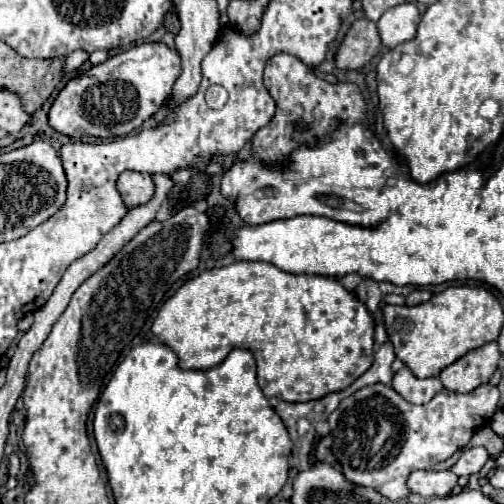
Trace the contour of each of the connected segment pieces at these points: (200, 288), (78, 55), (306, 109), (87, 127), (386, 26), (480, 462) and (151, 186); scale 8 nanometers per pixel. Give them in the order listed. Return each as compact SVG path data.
M235 261L185 281L161 307L153 321L153 333L179 353L179 365L183 365L183 369L211 369L219 365L231 349L249 349L255 355L257 381L265 397L277 397L287 403L307 403L347 389L373 365L375 319L365 303L335 277L291 275L271 263Z
M75 51L75 53L71 53L71 55L67 57L67 61L65 61L63 75L69 75L69 73L77 71L77 69L83 65L83 61L87 61L87 59L89 59L89 53L83 53L83 51Z
M277 53L275 57L271 57L265 65L265 73L263 73L263 83L267 87L267 91L271 93L271 97L277 103L277 111L273 115L273 119L261 127L255 135L253 135L253 157L263 161L263 163L285 163L285 157L289 155L291 149L295 149L297 145L305 143L305 145L313 145L317 139L327 139L327 135L337 127L337 123L365 123L365 101L361 97L361 91L355 83L327 83L323 79L319 79L315 75L315 71L305 65L303 61L299 61L293 55L287 53Z
M143 43L129 51L111 55L105 63L91 67L83 75L67 81L49 109L49 125L73 139L81 137L125 137L141 127L171 97L173 85L181 75L181 57L165 43Z
M403 3L387 9L377 21L377 29L385 47L395 49L397 45L415 39L421 13L415 3Z
M471 447L471 449L465 449L459 457L459 461L451 467L451 471L461 477L461 475L473 475L473 473L479 473L481 467L485 465L485 461L489 459L489 453L485 447Z
M127 171L127 173L119 175L117 189L119 189L125 205L131 209L131 207L139 207L139 205L149 203L149 199L155 193L155 183L149 173Z

